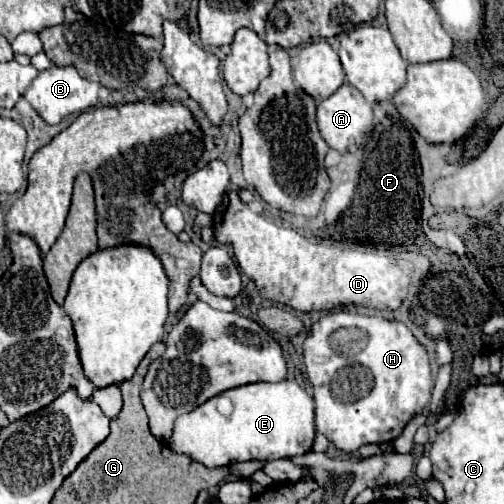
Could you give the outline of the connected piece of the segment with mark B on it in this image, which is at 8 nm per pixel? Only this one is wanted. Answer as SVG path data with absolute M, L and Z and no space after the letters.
M52 66L48 70L42 70L36 76L36 80L26 90L24 98L36 108L36 112L48 124L58 124L60 120L64 120L66 116L70 116L74 112L84 112L88 108L94 108L98 104L98 90L100 90L100 84L90 82L86 78L80 78L80 74L76 72L76 68Z

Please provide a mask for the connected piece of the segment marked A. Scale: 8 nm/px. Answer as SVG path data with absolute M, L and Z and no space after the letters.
M342 84L330 98L322 100L318 104L318 112L316 112L316 122L318 122L318 128L320 128L324 142L330 148L338 150L340 154L348 154L348 152L358 150L364 136L372 130L372 118L374 118L372 106L350 84Z

